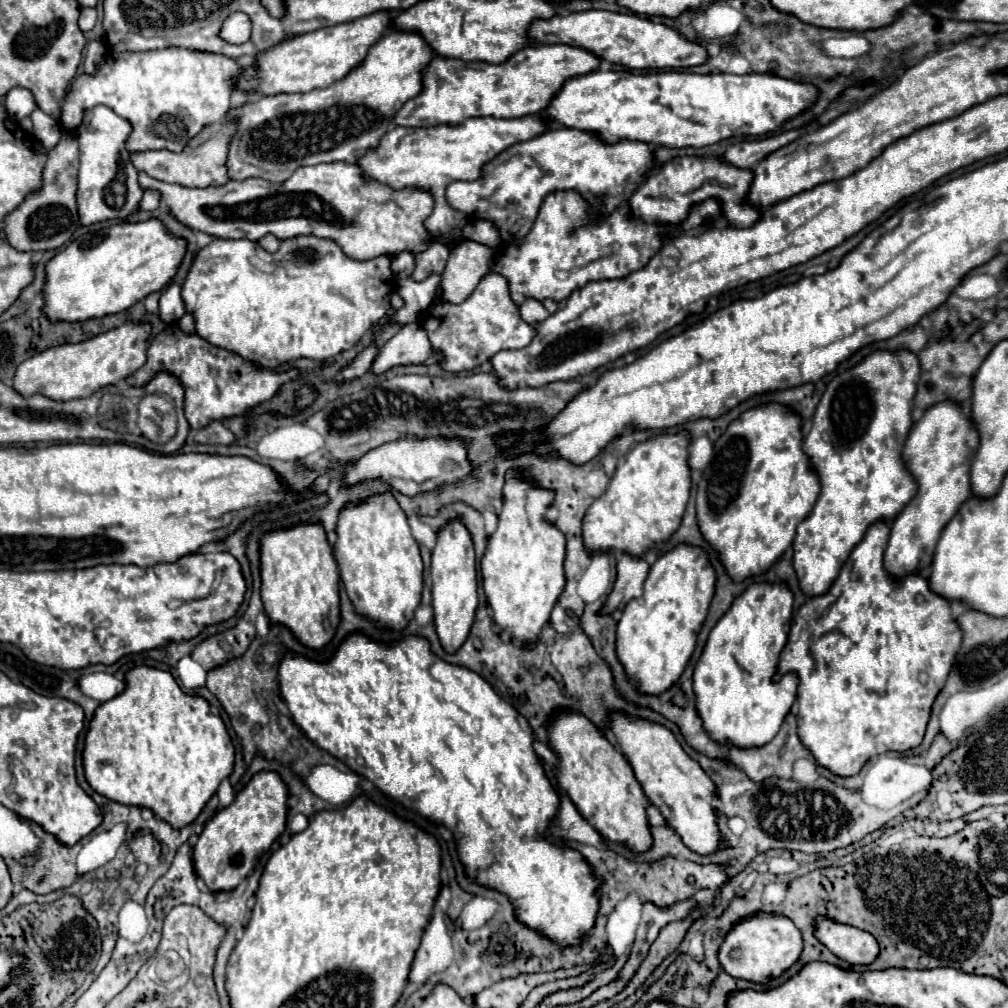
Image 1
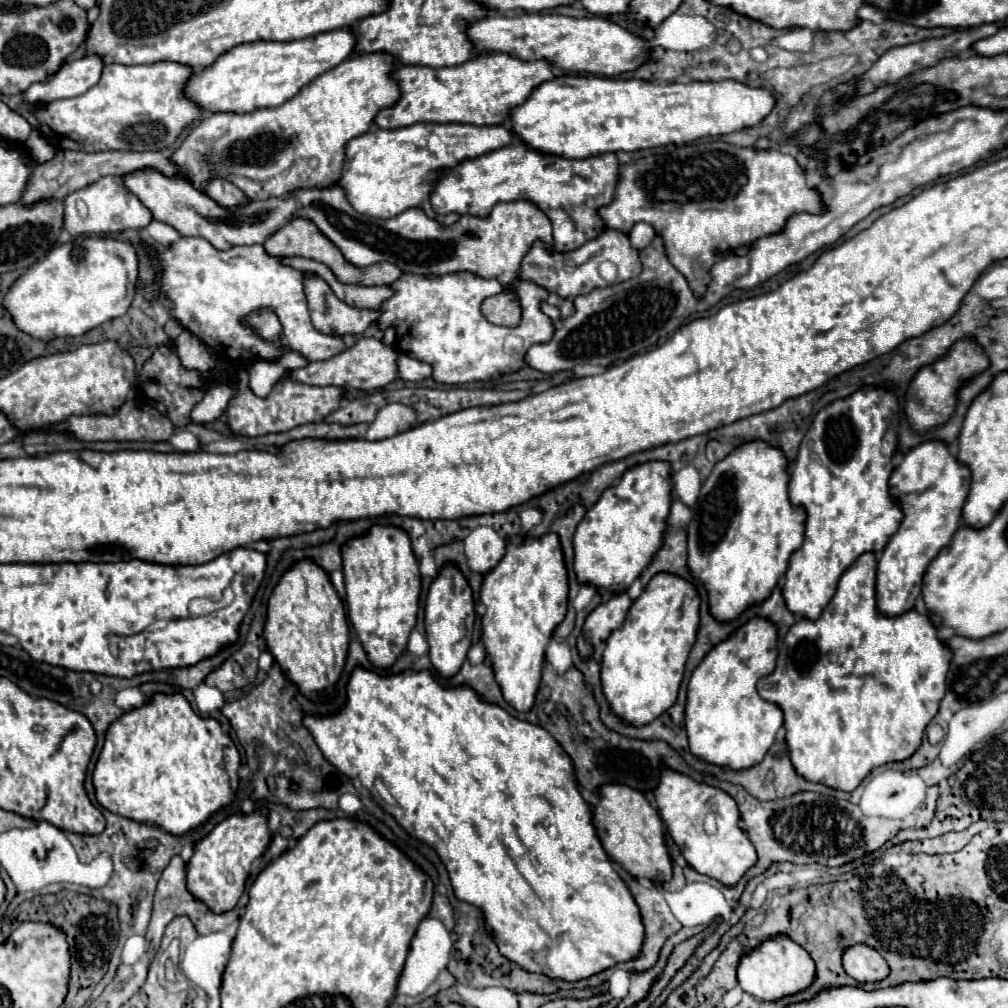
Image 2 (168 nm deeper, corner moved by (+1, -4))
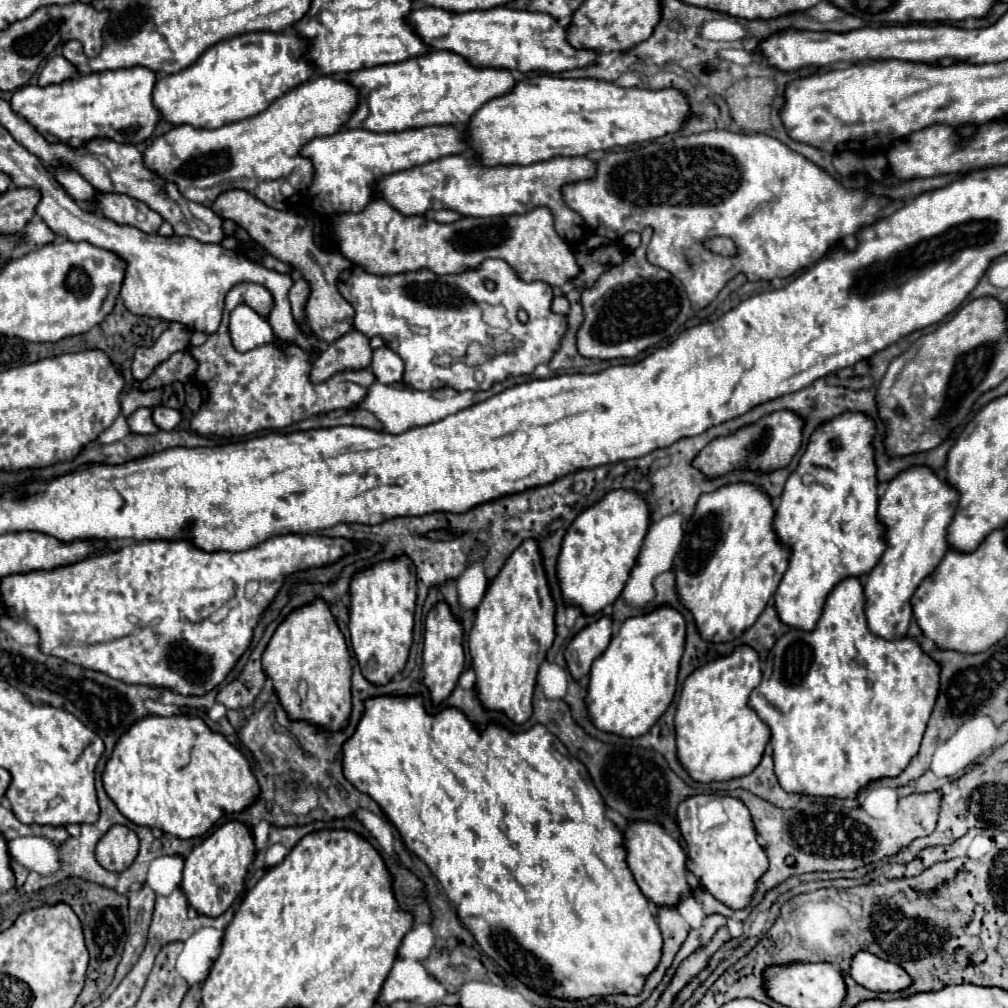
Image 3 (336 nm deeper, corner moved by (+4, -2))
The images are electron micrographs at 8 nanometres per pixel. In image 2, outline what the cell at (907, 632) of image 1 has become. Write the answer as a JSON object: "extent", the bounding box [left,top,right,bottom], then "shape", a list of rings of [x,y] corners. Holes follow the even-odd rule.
{"extent":[757,552,951,792],"shape":[[[865,552],[845,570],[845,574],[839,580],[839,586],[837,586],[837,592],[835,592],[833,600],[821,612],[821,616],[817,620],[801,618],[799,622],[795,622],[789,628],[789,632],[787,632],[787,636],[783,640],[785,648],[787,648],[787,660],[785,660],[783,672],[775,672],[771,676],[771,680],[765,678],[765,680],[757,682],[759,696],[769,700],[769,702],[775,702],[783,710],[783,714],[785,714],[785,728],[787,728],[785,742],[789,746],[789,756],[791,756],[791,762],[793,762],[795,770],[801,776],[805,776],[807,780],[811,780],[811,782],[821,782],[825,786],[831,786],[831,788],[837,788],[837,790],[845,790],[845,792],[855,790],[859,786],[859,782],[873,768],[877,768],[881,764],[887,764],[887,762],[905,760],[905,758],[913,756],[913,752],[921,746],[925,726],[933,720],[933,716],[939,710],[939,702],[945,696],[945,690],[947,690],[945,676],[947,676],[949,662],[951,662],[951,648],[947,648],[947,644],[939,640],[937,628],[933,626],[933,622],[929,620],[927,614],[919,614],[915,608],[911,608],[909,612],[899,614],[899,616],[885,616],[885,614],[879,612],[877,600],[875,600],[875,578],[877,578],[877,558],[875,558],[873,552]]]}

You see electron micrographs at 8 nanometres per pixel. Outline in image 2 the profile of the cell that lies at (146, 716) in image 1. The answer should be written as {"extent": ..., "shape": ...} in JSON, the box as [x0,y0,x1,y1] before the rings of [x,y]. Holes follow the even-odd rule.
{"extent":[93,692,241,836],"shape":[[[157,692],[151,696],[149,702],[125,712],[107,728],[105,744],[93,770],[95,798],[103,808],[119,816],[137,822],[157,824],[169,834],[179,836],[203,824],[213,812],[233,800],[239,784],[239,764],[241,758],[237,748],[233,746],[231,738],[221,730],[215,718],[199,716],[179,692]]]}

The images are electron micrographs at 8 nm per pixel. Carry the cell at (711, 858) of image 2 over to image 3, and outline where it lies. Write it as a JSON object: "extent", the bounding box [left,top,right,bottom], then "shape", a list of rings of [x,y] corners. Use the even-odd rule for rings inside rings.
{"extent":[678,796,768,910],"shape":[[[692,796],[678,806],[678,826],[688,846],[688,866],[698,882],[722,904],[732,910],[742,910],[750,904],[758,880],[768,870],[768,858],[756,840],[756,828],[750,810],[732,796],[724,796],[724,810],[728,814],[726,826],[698,832],[698,806],[708,802],[708,796]]]}

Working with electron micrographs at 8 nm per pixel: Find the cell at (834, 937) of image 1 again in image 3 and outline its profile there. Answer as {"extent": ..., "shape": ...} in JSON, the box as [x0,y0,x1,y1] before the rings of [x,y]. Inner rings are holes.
{"extent":[850,952,912,992],"shape":[[[858,952],[850,966],[850,976],[874,992],[900,992],[912,984],[902,966],[876,958],[870,952]]]}

